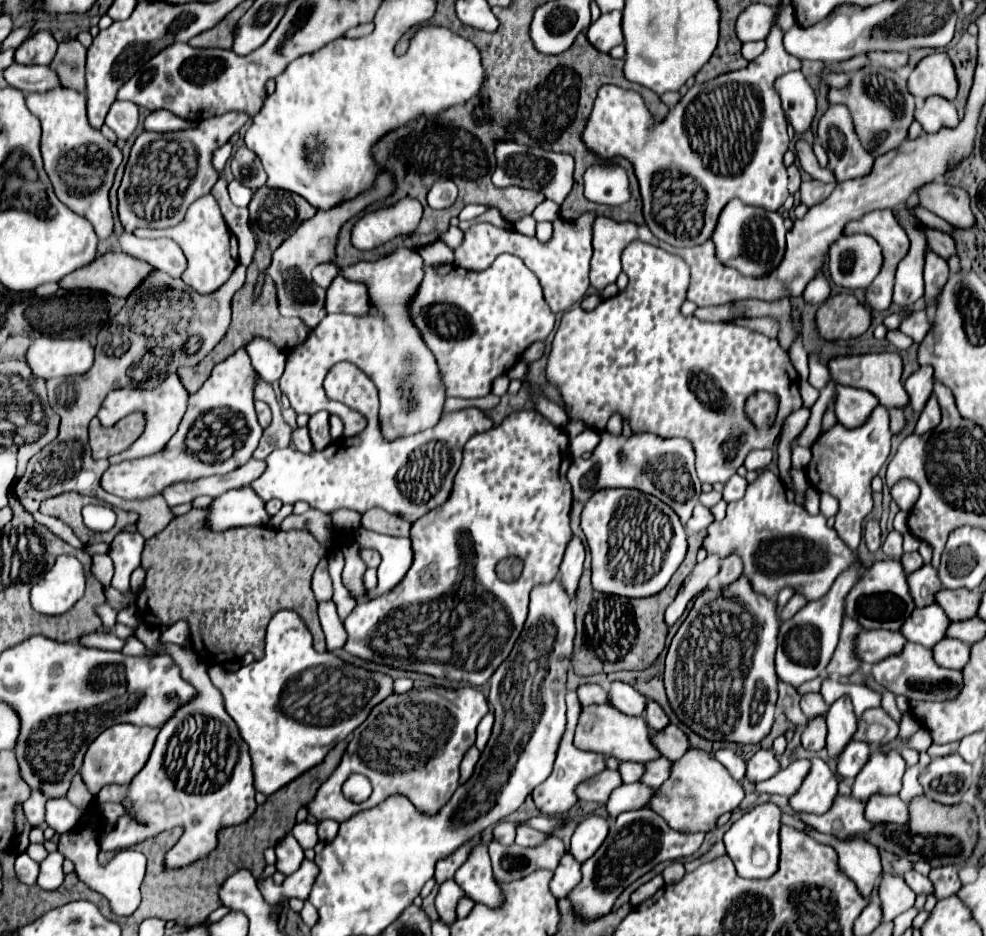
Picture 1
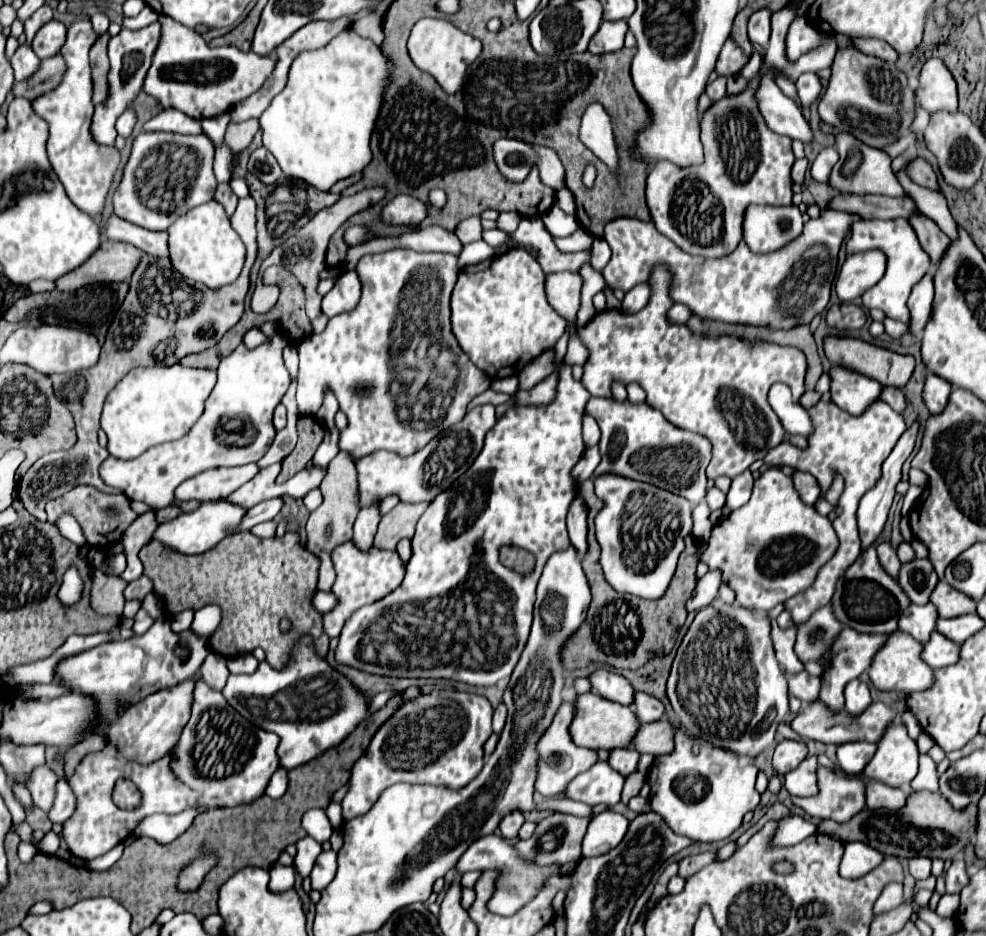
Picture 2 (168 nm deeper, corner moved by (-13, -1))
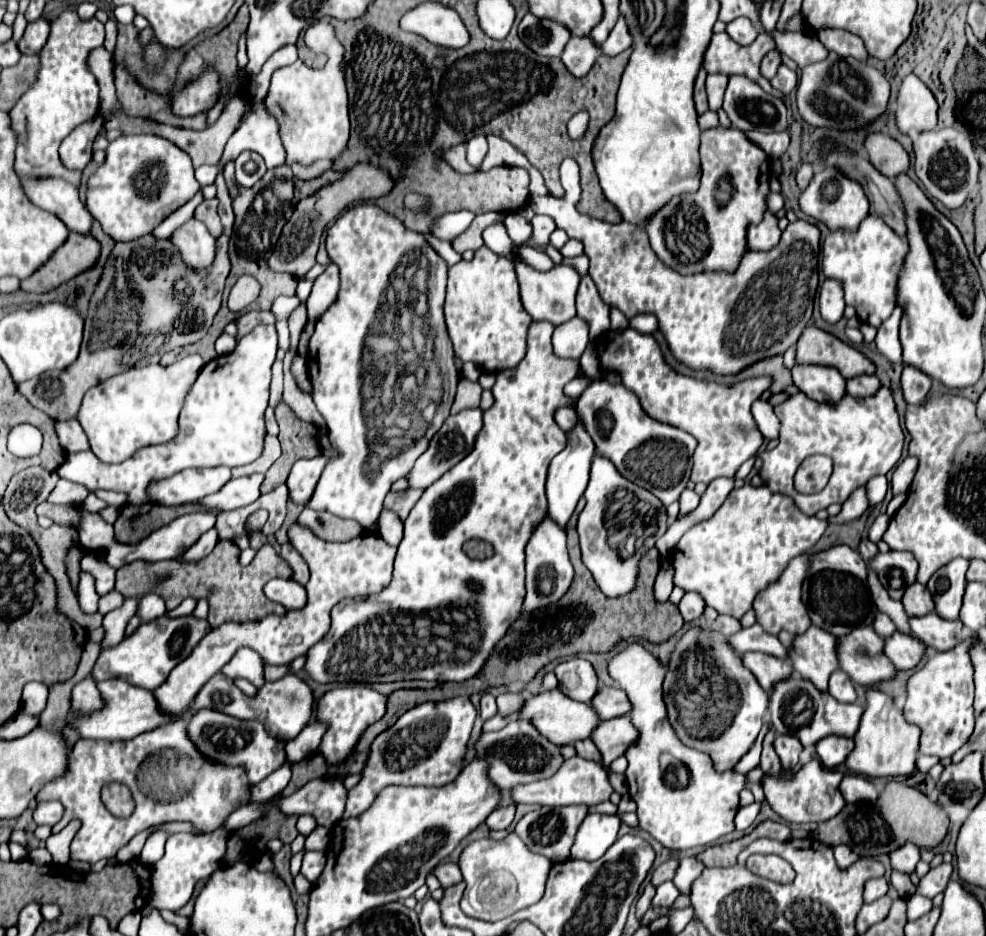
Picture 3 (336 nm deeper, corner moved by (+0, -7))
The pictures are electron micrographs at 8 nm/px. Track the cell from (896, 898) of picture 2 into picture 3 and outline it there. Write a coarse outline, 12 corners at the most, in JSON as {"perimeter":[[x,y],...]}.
{"perimeter":[[884,877],[868,879],[864,903],[880,899],[888,891]]}

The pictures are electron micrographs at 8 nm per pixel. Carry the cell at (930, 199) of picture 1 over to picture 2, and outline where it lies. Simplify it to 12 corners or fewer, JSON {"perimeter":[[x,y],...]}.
{"perimeter":[[915,157],[907,175],[921,187],[939,191],[937,175],[927,161]]}

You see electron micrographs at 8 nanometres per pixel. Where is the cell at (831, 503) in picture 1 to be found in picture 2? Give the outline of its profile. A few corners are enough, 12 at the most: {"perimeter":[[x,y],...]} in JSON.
{"perimeter":[[837,475],[825,493],[833,507],[839,505],[843,493],[843,479]]}

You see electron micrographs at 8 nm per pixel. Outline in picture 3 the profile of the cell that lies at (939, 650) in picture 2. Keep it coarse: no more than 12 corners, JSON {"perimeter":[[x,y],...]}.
{"perimeter":[[896,633],[884,655],[896,669],[912,669],[926,655],[924,643]]}

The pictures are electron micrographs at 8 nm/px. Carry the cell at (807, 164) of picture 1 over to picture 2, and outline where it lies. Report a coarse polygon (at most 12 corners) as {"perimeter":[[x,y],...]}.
{"perimeter":[[763,77],[759,109],[771,131],[813,141],[803,113]]}

